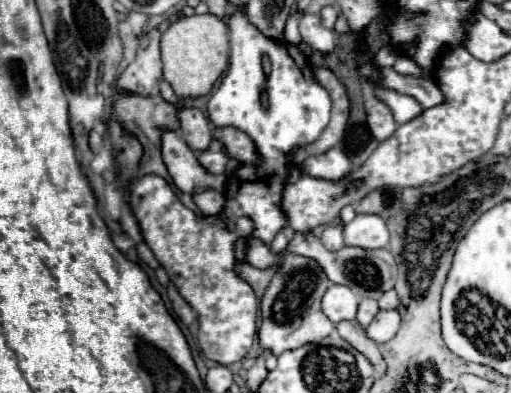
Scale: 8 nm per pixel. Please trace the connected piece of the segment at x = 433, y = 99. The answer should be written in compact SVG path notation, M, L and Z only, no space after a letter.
M381 66L381 84L387 88L393 88L397 92L409 92L409 96L417 98L423 108L433 108L433 106L445 102L443 92L431 78L401 76L393 68Z

